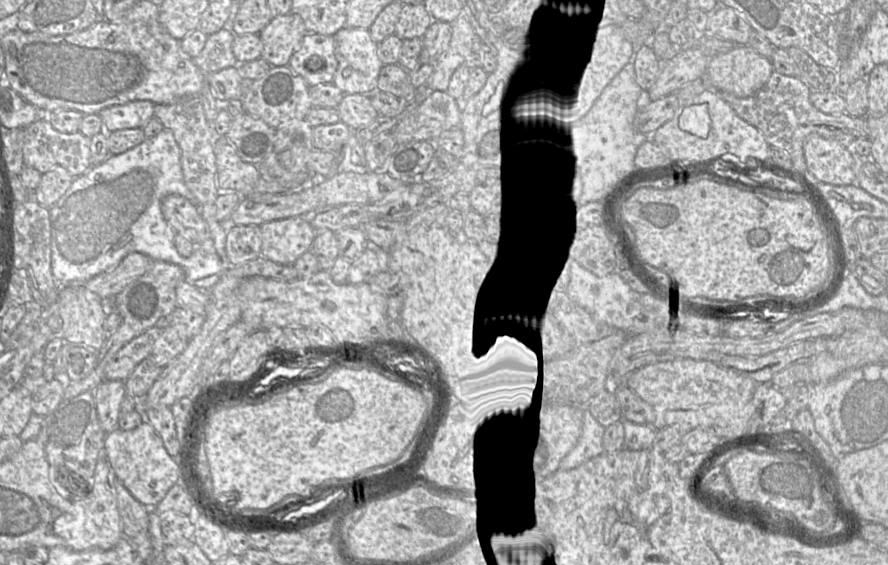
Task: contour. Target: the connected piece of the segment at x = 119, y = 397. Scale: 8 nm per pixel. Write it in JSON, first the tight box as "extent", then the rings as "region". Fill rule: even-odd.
{"extent":[92,380,128,433],"region":[[[104,380],[92,392],[99,422],[106,433],[118,429],[121,403],[128,395],[125,385],[118,380]]]}

